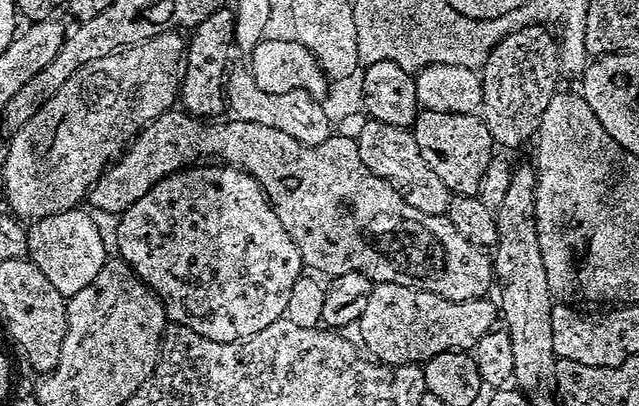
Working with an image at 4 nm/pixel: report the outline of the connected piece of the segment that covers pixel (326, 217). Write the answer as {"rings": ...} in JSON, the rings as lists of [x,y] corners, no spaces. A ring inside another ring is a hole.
{"rings":[[[172,110],[169,112],[162,112],[153,122],[149,122],[146,128],[142,128],[139,135],[131,141],[129,147],[124,151],[122,156],[118,156],[115,161],[106,169],[107,176],[103,176],[99,181],[96,179],[90,190],[81,202],[82,211],[89,213],[100,222],[117,222],[125,214],[125,210],[129,210],[129,206],[133,206],[139,198],[141,198],[147,190],[149,190],[152,183],[158,180],[165,172],[168,171],[169,166],[184,166],[192,164],[202,158],[202,156],[220,156],[226,158],[228,162],[231,160],[247,162],[255,166],[258,172],[266,181],[268,188],[275,196],[281,210],[289,226],[293,230],[293,234],[297,234],[297,238],[301,238],[301,242],[307,251],[307,259],[312,265],[315,264],[319,268],[328,268],[328,273],[334,274],[341,272],[346,268],[360,268],[367,270],[369,274],[375,276],[376,281],[382,282],[384,280],[392,280],[393,282],[401,282],[408,284],[411,288],[424,288],[433,294],[437,294],[441,298],[453,298],[454,300],[468,300],[469,298],[477,298],[484,295],[488,291],[487,288],[491,284],[491,264],[488,253],[482,252],[480,248],[475,248],[473,242],[469,242],[469,238],[465,238],[465,234],[461,234],[461,226],[457,226],[457,222],[448,213],[434,212],[425,206],[421,206],[419,202],[413,202],[411,198],[405,194],[401,194],[401,190],[397,190],[391,185],[389,180],[386,180],[381,174],[377,174],[377,170],[373,170],[373,166],[369,166],[369,162],[364,162],[359,153],[359,142],[354,136],[346,134],[333,134],[325,142],[320,144],[302,144],[297,142],[297,138],[293,138],[289,134],[285,134],[285,130],[273,130],[273,126],[261,126],[261,122],[245,122],[244,120],[237,120],[234,118],[216,119],[214,122],[208,122],[206,119],[191,115],[190,112],[182,110]]]}

